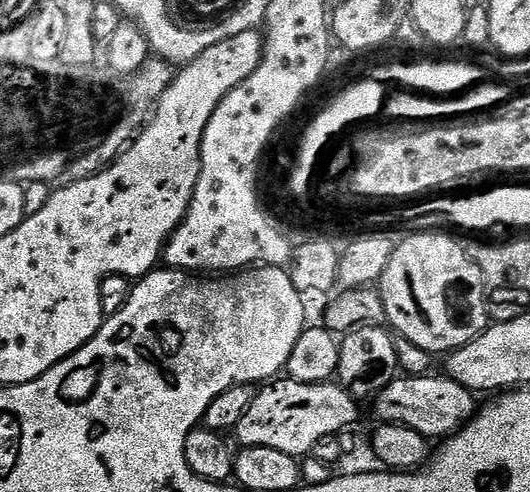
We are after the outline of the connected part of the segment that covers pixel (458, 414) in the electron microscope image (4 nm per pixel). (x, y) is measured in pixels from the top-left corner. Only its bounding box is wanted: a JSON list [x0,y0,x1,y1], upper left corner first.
[374,374,477,438]

